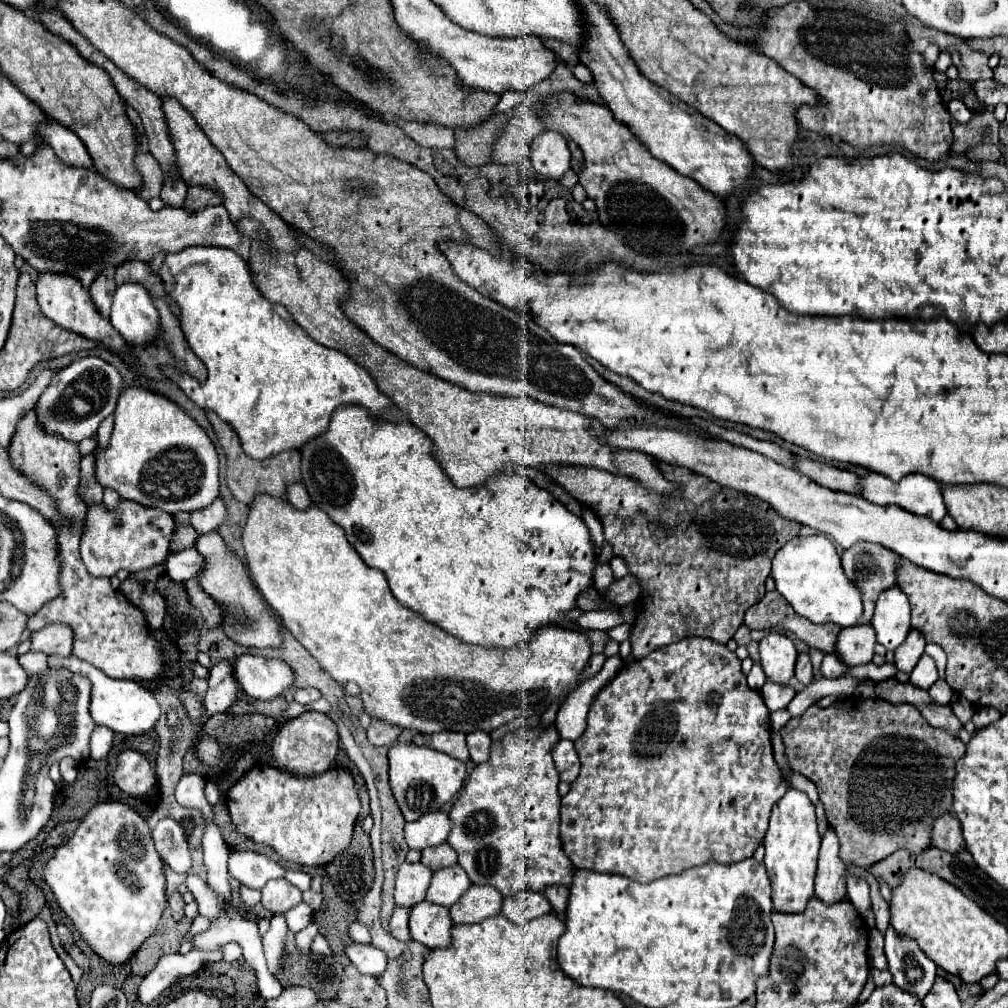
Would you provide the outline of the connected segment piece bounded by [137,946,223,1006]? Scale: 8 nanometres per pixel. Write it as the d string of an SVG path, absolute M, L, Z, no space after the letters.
M221 946L215 948L215 950L197 950L197 948L193 948L187 954L163 956L157 962L157 966L139 984L139 988L137 988L139 1002L143 1006L153 1004L161 996L161 992L165 988L169 988L177 978L197 972L203 964L221 962L221 960L223 960L223 948Z

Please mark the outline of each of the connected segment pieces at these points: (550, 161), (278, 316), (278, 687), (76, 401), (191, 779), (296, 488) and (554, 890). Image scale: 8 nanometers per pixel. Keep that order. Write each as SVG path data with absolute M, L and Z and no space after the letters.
M543 130L531 142L531 164L545 178L559 180L571 168L567 140L553 130Z
M191 246L183 252L167 254L161 264L159 278L169 298L181 310L179 322L189 348L209 372L205 384L169 364L161 366L163 374L199 408L213 410L223 422L227 422L239 436L241 448L247 456L261 460L283 450L301 448L307 440L325 432L335 406L359 404L373 416L385 416L385 412L393 406L391 400L379 392L371 374L363 366L353 362L345 352L317 344L283 306L269 302L261 292L257 292L251 282L247 262L237 252L227 248Z
M239 654L235 658L233 676L243 692L257 700L273 700L293 686L293 670L287 664L253 654Z
M95 356L81 358L59 370L39 396L35 402L37 424L47 434L59 436L67 442L81 442L85 438L91 438L97 434L101 420L115 412L115 404L123 388L123 380L111 364Z
M185 774L181 778L181 782L177 784L177 792L175 792L175 798L181 806L193 806L193 808L199 808L203 812L203 816L207 816L209 820L213 818L213 812L211 812L211 806L209 802L205 800L205 794L203 794L203 784L205 784L205 778L199 776L199 774Z
M301 482L287 484L287 500L289 500L293 506L301 508L301 510L305 510L305 508L311 504L311 500L309 500L309 496L307 496L307 490L303 488Z
M553 884L553 886L547 886L543 890L543 894L547 896L547 900L551 900L551 906L553 906L553 914L557 918L563 918L563 908L567 904L567 886L561 886L561 884Z

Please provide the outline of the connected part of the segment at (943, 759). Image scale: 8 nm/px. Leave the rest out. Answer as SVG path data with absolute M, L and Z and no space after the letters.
M847 696L843 702L829 708L813 704L803 716L791 718L779 734L789 766L817 786L819 798L825 804L829 826L835 830L827 828L821 838L819 872L815 880L815 894L821 900L833 904L845 898L845 864L871 868L895 850L905 848L919 854L931 846L931 824L935 816L949 812L955 762L965 754L965 744L959 738L929 726L923 716L919 716L919 710L911 708L911 704L889 704L881 698L869 700L863 696Z

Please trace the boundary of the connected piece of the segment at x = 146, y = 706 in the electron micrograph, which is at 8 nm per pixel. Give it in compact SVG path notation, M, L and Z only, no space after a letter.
M49 656L48 666L51 668L66 668L71 670L73 674L81 674L81 676L87 676L91 682L93 682L93 696L91 696L91 716L97 724L101 726L107 726L111 728L113 732L119 732L119 734L127 734L127 736L137 736L137 734L145 734L149 732L159 716L161 716L161 708L159 708L159 702L155 700L153 692L143 688L141 684L133 682L133 680L115 680L115 678L109 678L105 676L99 668L75 658L75 656L69 656L69 658L61 658L61 656Z

